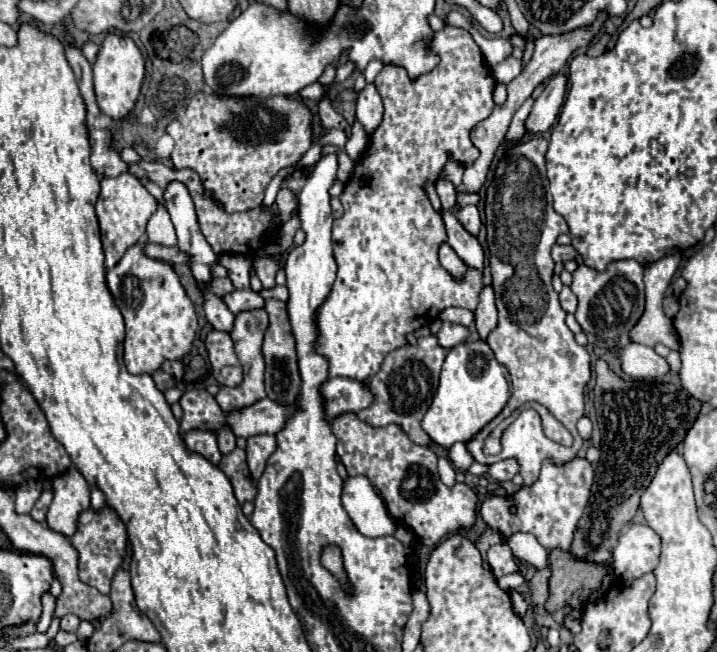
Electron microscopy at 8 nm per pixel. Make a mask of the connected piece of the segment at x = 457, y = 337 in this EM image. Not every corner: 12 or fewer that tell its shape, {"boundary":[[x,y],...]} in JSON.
{"boundary":[[442,323],[440,347],[452,349],[468,339],[468,327]]}

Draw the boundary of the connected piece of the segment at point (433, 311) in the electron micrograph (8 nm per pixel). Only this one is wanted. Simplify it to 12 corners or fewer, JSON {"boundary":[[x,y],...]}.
{"boundary":[[472,35],[432,39],[340,195],[316,311],[330,379],[364,381],[446,307],[474,311],[422,185],[496,107]]}

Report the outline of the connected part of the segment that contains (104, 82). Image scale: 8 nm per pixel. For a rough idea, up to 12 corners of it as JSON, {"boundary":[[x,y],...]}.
{"boundary":[[108,33],[94,63],[98,107],[122,119],[144,81],[134,41]]}

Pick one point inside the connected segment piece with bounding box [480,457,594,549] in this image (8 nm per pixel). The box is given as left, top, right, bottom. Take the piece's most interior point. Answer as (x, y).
(549, 510)

